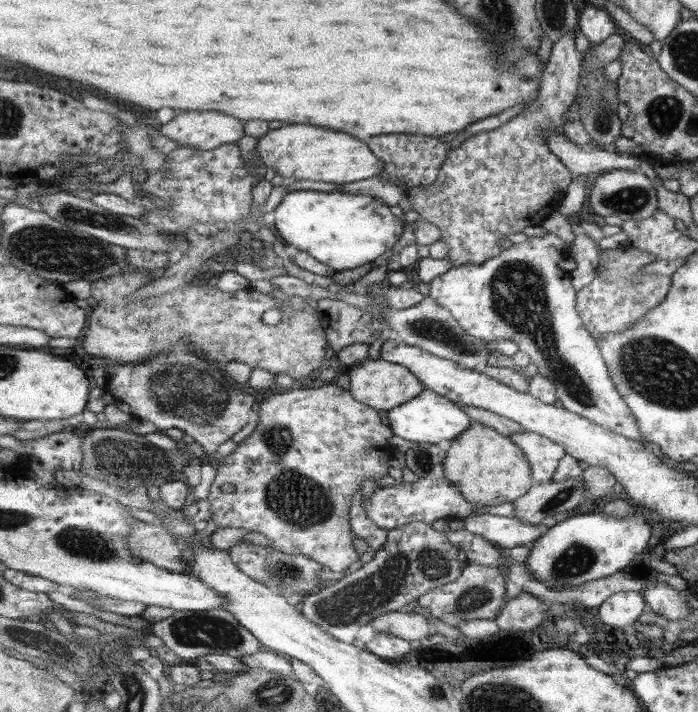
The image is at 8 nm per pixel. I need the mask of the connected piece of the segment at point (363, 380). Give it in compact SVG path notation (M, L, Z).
M367 359L363 363L352 366L350 375L350 391L359 402L364 402L377 410L389 411L405 402L417 398L426 386L419 380L413 371L398 363L388 362L387 359Z

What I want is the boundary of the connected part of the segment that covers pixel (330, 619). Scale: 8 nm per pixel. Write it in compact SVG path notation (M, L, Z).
M413 522L413 524L389 531L387 542L382 549L375 552L371 561L351 574L345 575L331 586L309 594L305 600L298 602L299 609L311 619L311 622L318 623L341 642L351 645L355 642L354 636L358 627L365 626L382 614L404 610L404 606L426 595L429 590L455 582L470 561L467 553L450 541L446 531L439 532L425 522Z

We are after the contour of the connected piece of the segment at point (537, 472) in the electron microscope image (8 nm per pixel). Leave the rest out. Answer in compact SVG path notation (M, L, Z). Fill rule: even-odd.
M525 431L509 436L523 449L531 463L535 481L552 481L561 460L568 455L564 446L539 433Z

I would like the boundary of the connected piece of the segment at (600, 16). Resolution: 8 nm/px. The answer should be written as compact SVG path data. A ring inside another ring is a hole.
M592 5L585 7L578 21L579 30L590 42L605 42L621 31L617 22L605 8Z

